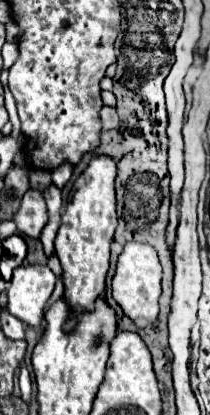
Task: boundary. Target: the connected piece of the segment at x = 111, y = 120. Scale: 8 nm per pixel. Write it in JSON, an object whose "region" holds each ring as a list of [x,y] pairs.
{"region":[[[104,105],[100,116],[102,116],[102,130],[110,130],[110,128],[118,126],[118,114],[112,106]]]}

